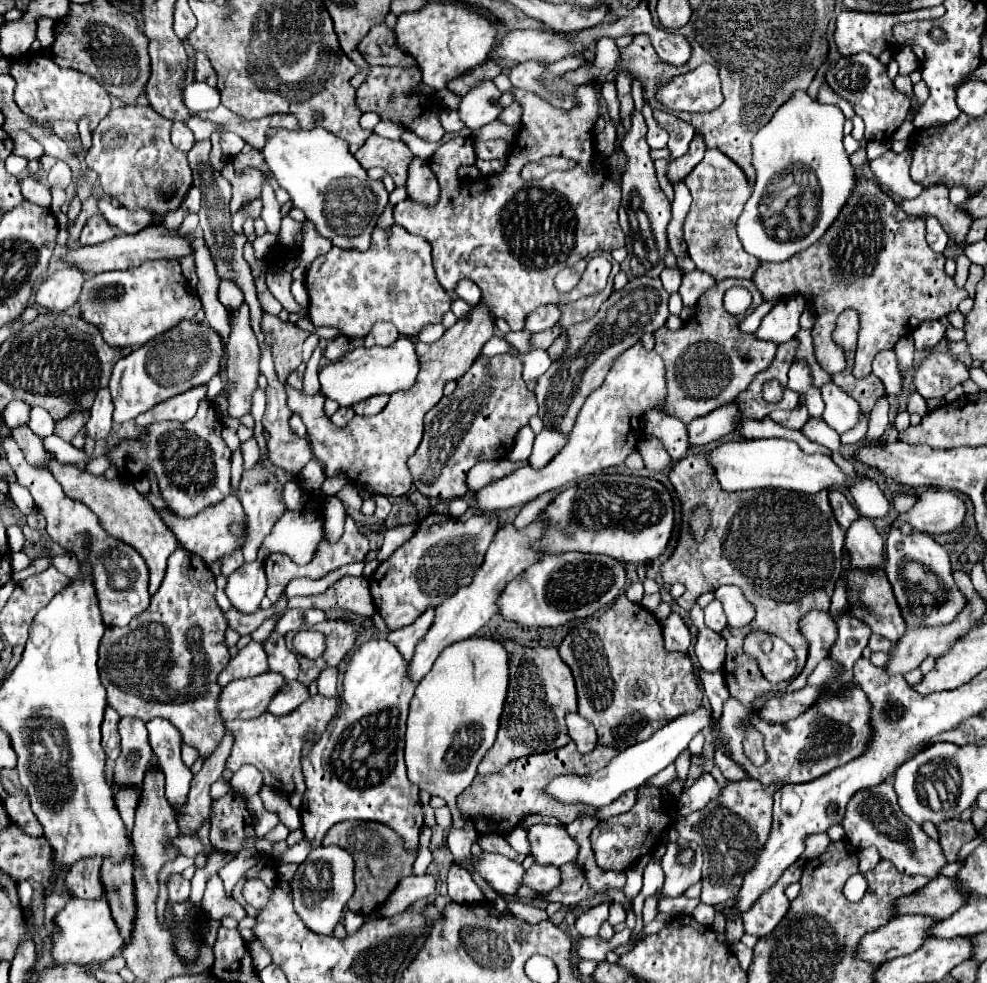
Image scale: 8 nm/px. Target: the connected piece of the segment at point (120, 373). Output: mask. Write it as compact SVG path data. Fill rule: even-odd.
M181 323L181 327L175 327L173 331L167 331L165 335L159 335L157 339L133 349L129 355L117 361L109 381L115 405L113 421L133 421L139 413L145 413L157 403L201 383L209 383L215 373L221 373L217 371L221 355L225 355L221 337L211 327L197 323Z

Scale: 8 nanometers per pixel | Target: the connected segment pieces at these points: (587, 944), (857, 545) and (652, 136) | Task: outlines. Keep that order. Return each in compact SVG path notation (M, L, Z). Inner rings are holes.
M625 929L621 933L615 933L611 939L601 939L601 937L593 937L593 939L579 939L577 943L577 955L583 959L593 959L593 961L605 961L609 951L615 951L621 945L627 945L631 937L631 931Z
M859 517L845 535L849 561L861 571L885 571L883 539L867 517Z
M645 100L642 114L647 121L647 127L649 127L649 133L647 133L647 143L651 149L659 149L659 147L667 147L667 141L669 141L669 133L657 123L657 119L653 117L653 109Z

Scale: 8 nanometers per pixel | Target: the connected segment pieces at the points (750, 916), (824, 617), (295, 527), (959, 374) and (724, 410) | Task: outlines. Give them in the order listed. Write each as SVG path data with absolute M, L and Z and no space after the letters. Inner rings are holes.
M795 861L783 875L781 879L769 887L745 913L743 913L743 925L745 933L755 935L755 937L765 937L769 935L779 921L785 917L785 913L791 907L791 901L785 895L785 887L799 881L803 875L803 861Z
M809 611L801 617L799 631L809 643L805 665L817 665L829 653L829 643L837 637L837 625L825 611Z
M285 511L275 523L271 535L259 547L257 559L263 561L271 553L285 553L297 565L307 565L323 539L323 521L313 511Z
M929 349L919 367L913 371L915 391L923 399L943 399L953 387L967 379L969 369L965 363L937 349Z
M737 403L719 407L717 411L711 411L709 415L695 419L687 425L687 437L689 437L689 447L705 447L711 441L717 441L719 437L733 433L735 421L737 421Z

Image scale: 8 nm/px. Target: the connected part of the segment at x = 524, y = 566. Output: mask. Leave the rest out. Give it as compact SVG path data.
M537 519L531 525L527 525L525 529L515 529L511 523L503 525L493 543L489 545L489 551L485 555L483 565L475 571L473 581L469 585L459 587L451 597L447 597L441 607L435 609L435 621L433 627L429 629L429 633L423 637L423 641L417 645L415 655L411 659L411 667L409 667L409 675L415 683L419 683L423 679L423 675L433 667L435 659L439 657L439 653L461 639L469 639L473 637L493 615L499 613L499 605L497 599L501 597L501 591L507 587L507 583L511 583L517 575L521 575L523 571L527 571L533 563L537 563L541 559L541 553L537 553L533 549L533 545L537 541L541 541L541 535L545 533L545 525Z

